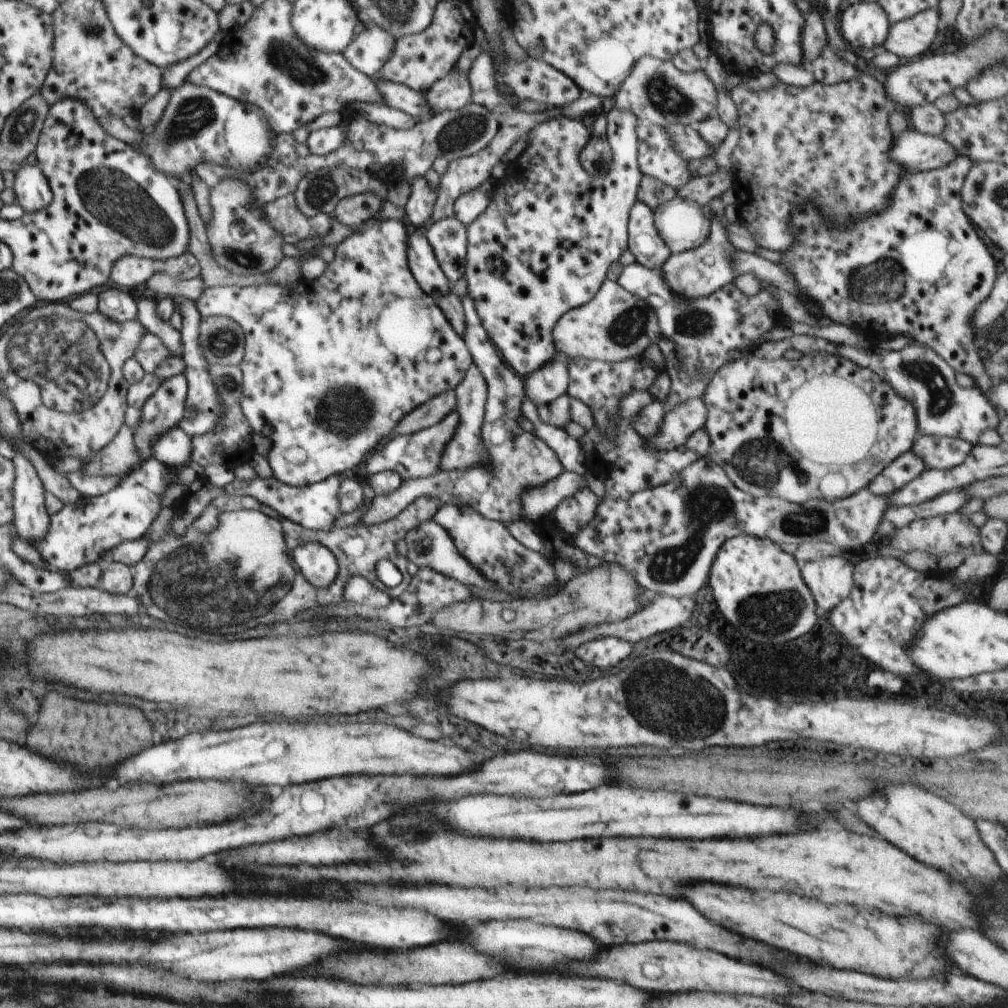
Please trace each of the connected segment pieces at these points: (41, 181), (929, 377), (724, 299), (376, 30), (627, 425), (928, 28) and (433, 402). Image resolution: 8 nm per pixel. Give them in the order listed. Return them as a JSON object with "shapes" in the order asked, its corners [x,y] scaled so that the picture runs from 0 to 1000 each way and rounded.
{"shapes":[[[[22,163],[16,173],[13,188],[17,201],[26,211],[44,208],[52,200],[53,190],[42,170],[37,164]]],[[[903,339],[892,348],[866,342],[851,346],[841,342],[828,341],[829,351],[844,357],[851,363],[863,366],[874,373],[895,395],[898,395],[909,408],[910,433],[946,434],[968,441],[971,433],[980,426],[988,426],[991,415],[988,406],[978,391],[966,382],[957,386],[948,380],[945,363],[932,354],[924,345],[913,340]]],[[[631,258],[618,266],[611,279],[620,289],[641,300],[651,311],[657,335],[653,341],[662,355],[659,368],[663,368],[666,375],[665,391],[658,399],[661,408],[683,396],[694,395],[706,372],[716,362],[746,349],[745,346],[734,350],[736,343],[746,341],[754,332],[775,321],[773,296],[770,297],[757,286],[741,295],[726,280],[700,296],[680,297],[666,290],[656,267],[643,266]]],[[[373,23],[357,24],[352,37],[341,49],[341,58],[359,73],[371,77],[390,53],[393,38]]],[[[643,387],[625,388],[620,391],[614,399],[614,413],[612,415],[612,426],[610,427],[611,437],[616,442],[613,446],[613,456],[608,460],[602,460],[601,474],[597,473],[600,479],[601,495],[620,497],[633,487],[649,484],[665,478],[671,471],[690,458],[694,452],[688,446],[683,446],[679,441],[670,444],[667,447],[649,447],[643,440],[642,437],[634,433],[626,417],[633,412],[648,395]]],[[[931,6],[888,22],[882,26],[880,39],[874,49],[887,53],[891,58],[915,56],[931,36],[931,22]]],[[[451,386],[434,391],[426,398],[409,406],[390,427],[394,432],[409,431],[435,421],[447,407],[453,405]]]]}

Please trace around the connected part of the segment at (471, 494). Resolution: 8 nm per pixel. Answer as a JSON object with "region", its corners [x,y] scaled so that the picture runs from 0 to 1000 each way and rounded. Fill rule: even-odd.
{"region":[[[461,294],[457,301],[461,310],[461,331],[458,333],[469,360],[479,371],[484,382],[483,400],[479,415],[478,435],[483,444],[483,458],[470,465],[459,467],[439,467],[416,475],[405,475],[387,490],[373,491],[366,503],[360,508],[355,520],[369,522],[391,514],[413,494],[423,491],[431,493],[436,502],[467,502],[479,513],[503,518],[520,515],[517,508],[517,490],[522,485],[540,481],[556,472],[560,464],[553,450],[530,430],[522,429],[514,422],[517,403],[521,396],[521,380],[507,364],[500,362],[496,349],[482,329],[474,313],[470,299]]]}

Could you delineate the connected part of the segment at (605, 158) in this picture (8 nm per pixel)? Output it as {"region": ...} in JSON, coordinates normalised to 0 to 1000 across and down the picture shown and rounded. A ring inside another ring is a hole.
{"region":[[[601,133],[586,134],[575,153],[579,169],[587,176],[599,175],[605,169],[607,160],[608,151]]]}

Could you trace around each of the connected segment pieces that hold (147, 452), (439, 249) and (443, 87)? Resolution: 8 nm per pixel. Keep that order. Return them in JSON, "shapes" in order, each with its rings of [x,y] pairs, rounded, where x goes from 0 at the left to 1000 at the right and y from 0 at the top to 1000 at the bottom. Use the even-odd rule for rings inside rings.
{"shapes":[[[[182,370],[161,377],[155,389],[140,405],[140,414],[133,428],[133,438],[139,462],[152,452],[152,440],[160,432],[183,415],[187,380]]],[[[450,214],[429,221],[420,231],[445,280],[450,282],[461,274],[463,224]]],[[[449,69],[439,78],[433,80],[422,93],[426,110],[431,114],[441,109],[457,108],[467,101],[468,86],[464,76],[459,72]]]]}

